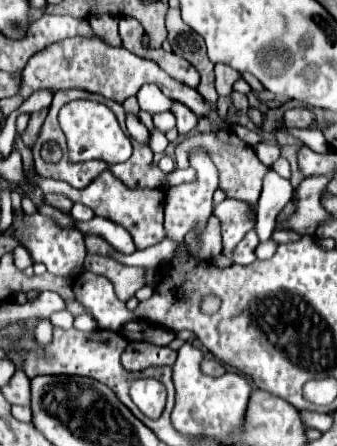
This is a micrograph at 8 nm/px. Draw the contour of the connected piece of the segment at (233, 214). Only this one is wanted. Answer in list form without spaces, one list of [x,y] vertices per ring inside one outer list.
[[[223,200],[213,208],[213,214],[221,220],[221,232],[223,232],[223,250],[231,258],[233,248],[239,244],[239,240],[255,228],[255,212],[249,208],[249,204],[239,200]]]

